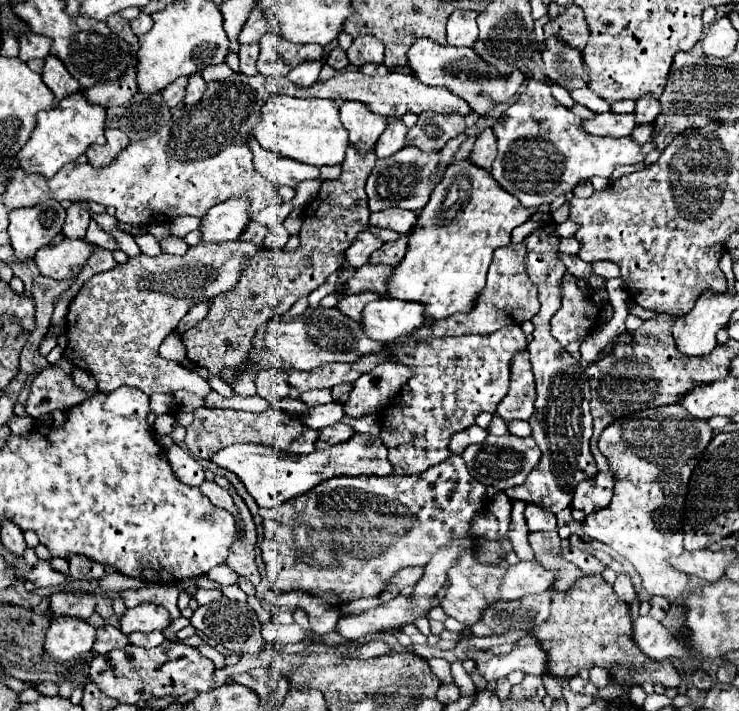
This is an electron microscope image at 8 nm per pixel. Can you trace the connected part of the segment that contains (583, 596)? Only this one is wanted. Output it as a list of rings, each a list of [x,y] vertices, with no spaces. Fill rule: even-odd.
[[[581,576],[573,582],[570,591],[562,595],[552,588],[551,616],[549,628],[537,628],[535,632],[537,642],[541,644],[543,652],[547,654],[547,674],[555,678],[573,678],[583,668],[601,666],[609,672],[611,680],[621,686],[641,686],[645,682],[663,684],[665,688],[677,688],[681,684],[679,672],[671,660],[649,660],[633,642],[633,620],[629,616],[629,606],[615,598],[613,586],[603,580],[603,576]]]

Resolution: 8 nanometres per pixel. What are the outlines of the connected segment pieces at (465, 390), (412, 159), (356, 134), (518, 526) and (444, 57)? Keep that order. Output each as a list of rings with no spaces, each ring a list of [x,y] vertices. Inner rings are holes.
[[[511,324],[509,328],[503,328],[501,332],[489,334],[489,336],[477,336],[477,334],[469,334],[469,336],[459,336],[459,338],[433,338],[433,340],[417,340],[413,342],[413,336],[399,336],[399,340],[393,340],[389,344],[385,344],[385,348],[381,352],[373,352],[373,356],[365,356],[365,360],[357,360],[357,364],[323,364],[321,368],[309,370],[309,372],[301,372],[291,368],[285,360],[281,360],[271,348],[251,348],[245,364],[241,366],[233,366],[233,368],[223,368],[219,378],[223,382],[227,382],[229,386],[233,386],[237,382],[237,378],[241,374],[245,374],[245,370],[249,368],[251,362],[257,364],[259,370],[263,368],[283,368],[287,372],[287,382],[289,386],[297,388],[299,392],[307,392],[307,390],[315,390],[315,388],[333,388],[339,384],[355,384],[355,380],[367,372],[371,372],[377,364],[385,362],[385,360],[397,360],[405,366],[409,366],[411,370],[411,378],[401,386],[401,392],[391,398],[391,402],[387,404],[387,408],[383,410],[383,414],[379,414],[379,422],[381,422],[381,434],[379,438],[383,440],[383,444],[389,450],[389,462],[393,464],[393,474],[421,474],[425,472],[425,468],[435,466],[443,460],[449,458],[449,436],[455,432],[461,432],[469,426],[475,424],[475,418],[479,412],[489,410],[495,412],[497,404],[505,398],[505,394],[509,392],[509,366],[511,360],[517,352],[527,348],[527,338],[521,330],[521,326]]]
[[[401,148],[397,154],[379,158],[365,186],[369,198],[369,210],[385,210],[385,208],[405,208],[405,210],[421,210],[429,202],[431,186],[437,176],[441,160],[441,150],[437,152],[421,152],[421,148]]]
[[[345,102],[339,114],[343,128],[349,132],[349,142],[357,148],[357,152],[361,156],[367,156],[367,152],[375,150],[375,144],[383,134],[387,120],[369,112],[369,108],[359,102]]]
[[[513,502],[513,514],[511,514],[511,524],[509,524],[509,540],[511,540],[513,550],[519,556],[519,560],[533,560],[533,550],[529,548],[529,542],[527,542],[529,528],[525,524],[523,508],[525,508],[525,502]]]
[[[429,38],[417,40],[407,50],[407,66],[411,72],[429,86],[447,86],[451,92],[461,96],[469,102],[471,108],[477,108],[477,114],[487,114],[493,106],[507,102],[517,94],[517,86],[521,84],[521,74],[509,76],[507,80],[491,76],[491,68],[481,62],[481,58],[475,54],[473,48],[457,48],[457,46],[441,46]],[[507,86],[507,88],[505,88]]]

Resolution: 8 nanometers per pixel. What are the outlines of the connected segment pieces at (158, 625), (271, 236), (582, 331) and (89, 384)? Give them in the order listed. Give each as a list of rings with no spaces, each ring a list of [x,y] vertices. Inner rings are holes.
[[[139,604],[125,612],[121,618],[121,632],[131,634],[135,630],[139,632],[153,632],[153,630],[165,630],[169,626],[169,612],[163,606],[157,604]]]
[[[283,224],[271,226],[271,228],[269,228],[269,232],[267,232],[267,236],[265,236],[265,246],[267,246],[267,248],[281,250],[281,248],[285,248],[285,244],[287,244],[289,236],[291,236],[291,234],[287,232],[287,228],[285,228]]]
[[[565,274],[561,286],[561,308],[551,318],[551,334],[563,346],[573,340],[585,338],[597,324],[599,308],[583,298],[577,288],[577,280],[571,274]]]
[[[75,366],[75,368],[73,368],[73,374],[71,374],[71,376],[73,376],[73,382],[75,382],[75,384],[79,384],[81,388],[85,388],[87,392],[89,392],[89,390],[93,390],[93,388],[95,388],[95,384],[97,384],[97,382],[95,382],[95,378],[93,378],[87,370],[83,370],[83,368],[79,368],[79,366]]]

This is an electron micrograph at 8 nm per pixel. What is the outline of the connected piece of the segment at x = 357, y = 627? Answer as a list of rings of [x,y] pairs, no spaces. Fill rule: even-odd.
[[[397,596],[373,610],[361,614],[347,614],[337,620],[335,632],[347,640],[359,640],[371,632],[383,632],[401,624],[409,616],[409,598]]]

